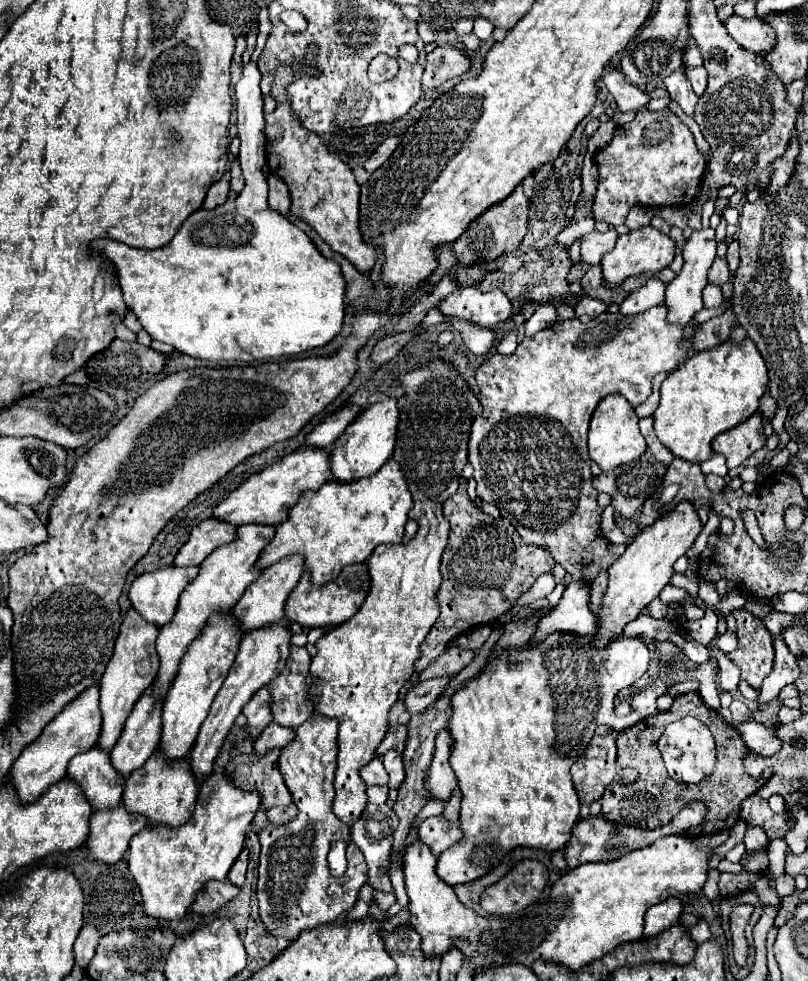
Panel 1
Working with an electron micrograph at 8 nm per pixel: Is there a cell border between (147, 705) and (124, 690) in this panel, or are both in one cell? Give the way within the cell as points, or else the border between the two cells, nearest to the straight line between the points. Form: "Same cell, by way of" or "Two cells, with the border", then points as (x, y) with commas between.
Two cells, with the border (110, 752), (116, 745), (122, 733), (124, 722), (128, 719), (132, 708), (135, 708), (136, 702), (144, 693), (144, 690), (153, 685)

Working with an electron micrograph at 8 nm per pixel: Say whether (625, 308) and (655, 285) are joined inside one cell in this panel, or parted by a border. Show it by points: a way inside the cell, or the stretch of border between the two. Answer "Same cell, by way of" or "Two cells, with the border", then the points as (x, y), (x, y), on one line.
Same cell, by way of (638, 309)

